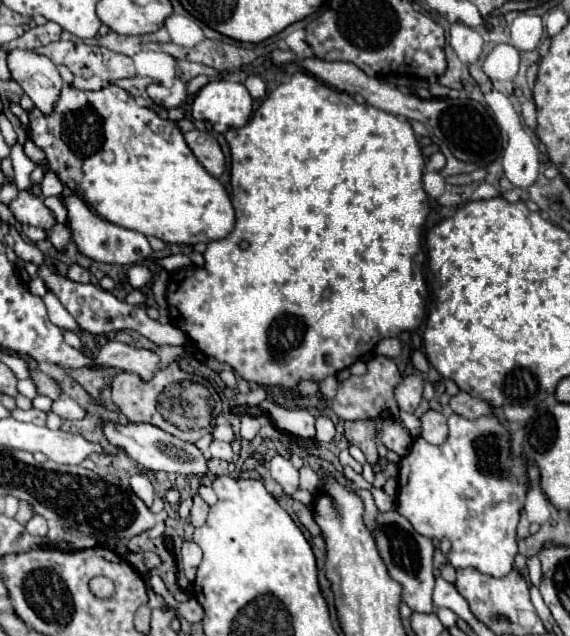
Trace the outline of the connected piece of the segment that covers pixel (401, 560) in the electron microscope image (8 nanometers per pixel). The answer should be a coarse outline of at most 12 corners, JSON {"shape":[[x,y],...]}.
{"shape":[[397,511],[373,527],[403,601],[431,613],[433,543]]}

